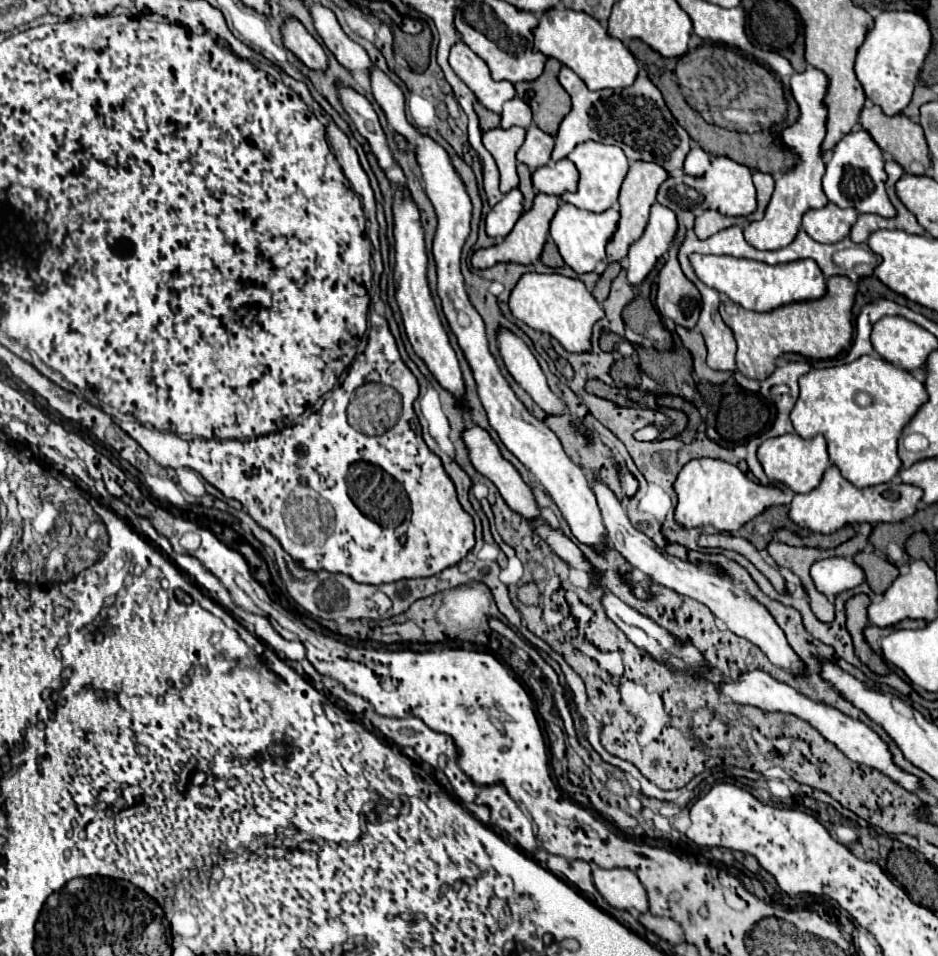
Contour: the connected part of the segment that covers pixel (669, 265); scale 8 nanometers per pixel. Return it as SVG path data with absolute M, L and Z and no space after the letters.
M685 212L683 216L679 216L679 232L677 232L677 238L669 250L669 260L665 262L665 266L661 268L659 272L659 290L657 290L657 310L663 318L669 318L673 320L675 324L691 330L695 328L697 320L699 320L699 314L701 314L701 294L699 290L695 288L695 284L691 280L687 280L687 276L681 272L681 266L679 266L679 260L677 260L677 252L679 252L679 246L687 234L689 228L693 228L693 212Z

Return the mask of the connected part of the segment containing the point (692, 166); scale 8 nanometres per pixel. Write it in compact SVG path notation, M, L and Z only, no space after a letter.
M691 142L691 152L683 164L683 172L689 176L703 176L711 166L711 156L695 142Z

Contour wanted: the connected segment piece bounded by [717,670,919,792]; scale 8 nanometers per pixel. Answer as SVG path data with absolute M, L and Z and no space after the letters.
M761 670L747 672L747 674L741 674L739 680L725 680L721 684L717 684L717 688L723 696L729 696L737 704L751 704L751 706L763 708L767 712L785 712L785 714L793 714L793 716L809 722L815 730L819 730L829 742L833 742L853 762L871 766L871 768L887 774L893 782L901 784L909 792L919 790L919 780L913 774L907 774L893 764L893 756L891 756L887 744L871 728L867 728L863 722L859 722L851 716L845 716L837 708L831 708L823 702L815 702L815 700L803 696L801 692L791 688L789 684L783 684L783 682L777 682L775 678L771 678L767 672L761 672Z

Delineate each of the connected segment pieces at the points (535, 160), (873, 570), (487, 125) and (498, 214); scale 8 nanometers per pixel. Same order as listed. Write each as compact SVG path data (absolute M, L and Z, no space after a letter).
M533 126L527 130L527 138L517 152L517 160L527 164L531 170L535 170L539 166L545 166L551 160L553 146L555 146L553 136L539 130L537 126Z
M859 552L855 554L855 564L863 568L865 580L875 594L883 594L891 582L899 576L897 566L893 566L887 558L877 552Z
M475 102L475 112L477 112L477 116L479 116L479 124L481 124L481 130L483 130L483 132L493 130L493 128L499 126L499 114L487 110L483 104Z
M515 188L509 194L505 194L503 200L497 206L493 206L491 212L487 214L485 218L487 234L491 238L505 238L513 230L521 214L523 214L523 194L519 188Z

